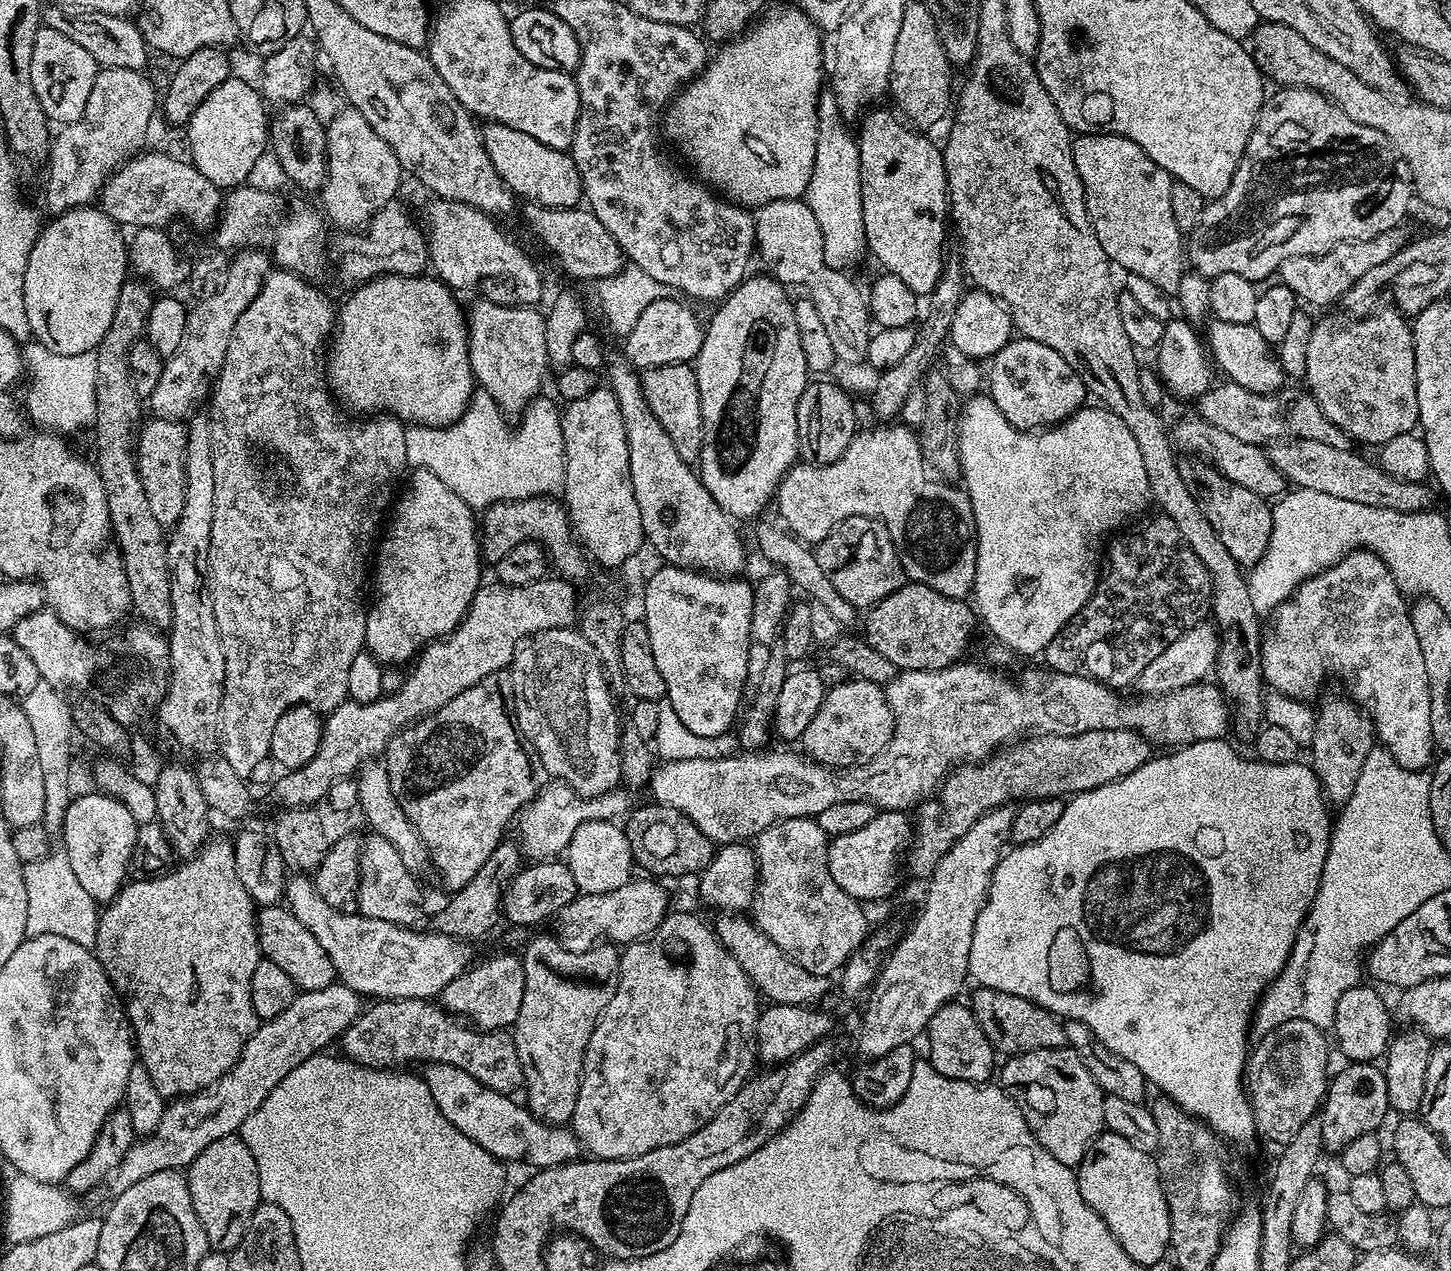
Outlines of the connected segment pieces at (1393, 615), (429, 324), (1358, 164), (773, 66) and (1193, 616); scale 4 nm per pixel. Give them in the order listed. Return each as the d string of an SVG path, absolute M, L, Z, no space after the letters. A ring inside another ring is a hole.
M1363 550L1341 555L1338 563L1302 581L1291 596L1275 605L1272 629L1269 632L1267 629L1261 639L1258 659L1263 683L1271 691L1305 702L1315 701L1321 695L1320 683L1332 668L1333 674L1344 683L1343 691L1371 720L1375 739L1404 768L1424 770L1434 760L1430 686L1418 634L1414 634L1410 604L1404 600L1407 600L1405 593L1400 591L1381 556Z
M381 274L361 284L364 285L354 289L341 308L339 305L326 352L326 379L333 397L342 404L344 400L345 409L364 412L360 414L387 414L409 425L444 428L455 424L468 409L474 391L468 357L468 321L465 309L460 309L456 301L457 293L443 280L428 274Z
M1284 88L1277 96L1269 95L1260 110L1260 119L1256 121L1256 129L1248 139L1248 145L1244 151L1244 157L1240 159L1238 170L1234 170L1232 184L1222 195L1209 199L1204 206L1204 213L1194 226L1194 230L1186 236L1186 260L1196 272L1207 278L1213 278L1222 274L1238 274L1242 278L1253 282L1267 281L1268 275L1275 273L1280 264L1291 256L1321 256L1324 252L1347 240L1360 240L1374 238L1375 235L1391 228L1401 227L1405 222L1404 215L1408 212L1408 192L1410 196L1410 184L1403 175L1396 173L1398 157L1393 145L1378 130L1370 126L1362 126L1354 122L1354 118L1346 118L1337 104L1333 104L1328 97L1320 92L1311 92L1309 88Z
M792 4L769 7L739 36L721 43L703 72L688 81L688 96L677 95L666 112L669 130L676 135L678 143L684 144L688 140L688 107L693 104L696 133L688 144L688 156L696 167L695 175L717 193L749 210L759 209L771 200L803 197L814 170L816 108L821 97L821 93L816 92L816 84L826 80L825 69L824 72L820 69L824 60L820 53L822 32L803 8ZM760 148L768 156L760 156Z
M1156 514L1137 532L1129 536L1117 535L1108 548L1108 565L1099 573L1094 595L1070 618L1070 622L1044 647L1042 660L1049 664L1052 672L1067 676L1087 676L1098 680L1113 690L1135 685L1136 679L1170 646L1187 628L1201 623L1200 611L1209 607L1212 598L1212 579L1202 566L1198 554L1184 543L1182 534L1163 514Z

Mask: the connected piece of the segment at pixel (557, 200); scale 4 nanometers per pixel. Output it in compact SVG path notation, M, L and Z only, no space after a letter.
M488 122L483 125L482 135L484 137L484 149L502 182L506 187L512 189L517 197L525 196L528 200L533 200L533 205L542 208L575 208L581 203L584 195L584 187L580 184L580 175L576 169L575 162L572 161L571 155L567 151L559 148L551 148L538 138L530 134L522 134L522 130L514 130L505 124Z

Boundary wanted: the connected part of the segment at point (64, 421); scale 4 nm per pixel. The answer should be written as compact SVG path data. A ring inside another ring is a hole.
M35 342L23 345L24 372L28 376L28 412L48 430L84 428L96 419L96 354L54 354Z

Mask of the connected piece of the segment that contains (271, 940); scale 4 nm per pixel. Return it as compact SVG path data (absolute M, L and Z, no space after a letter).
M261 907L256 935L260 937L261 953L267 960L274 962L274 966L282 966L282 970L286 970L286 974L290 974L290 978L296 982L297 989L313 992L337 983L336 970L326 950L322 950L318 938L314 938L314 934L310 934L310 930L302 926L302 922L298 922L298 918L287 907Z

